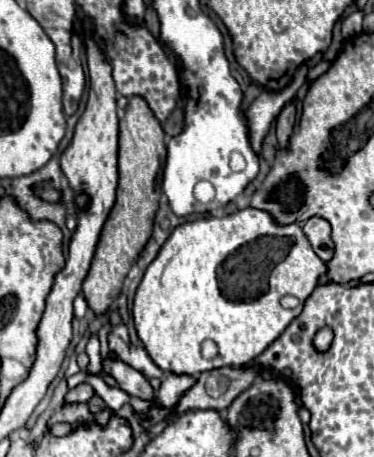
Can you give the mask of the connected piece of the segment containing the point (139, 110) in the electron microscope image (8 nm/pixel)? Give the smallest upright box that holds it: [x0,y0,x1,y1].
[83,96,163,314]

